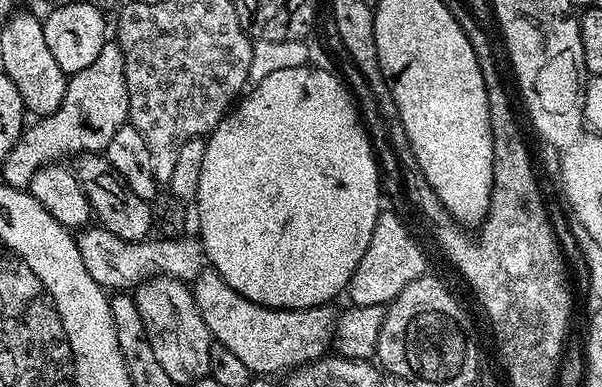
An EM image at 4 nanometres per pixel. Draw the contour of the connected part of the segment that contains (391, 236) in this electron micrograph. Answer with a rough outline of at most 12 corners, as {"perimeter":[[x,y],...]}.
{"perimeter":[[382,210],[347,289],[388,305],[426,275],[409,228]]}

